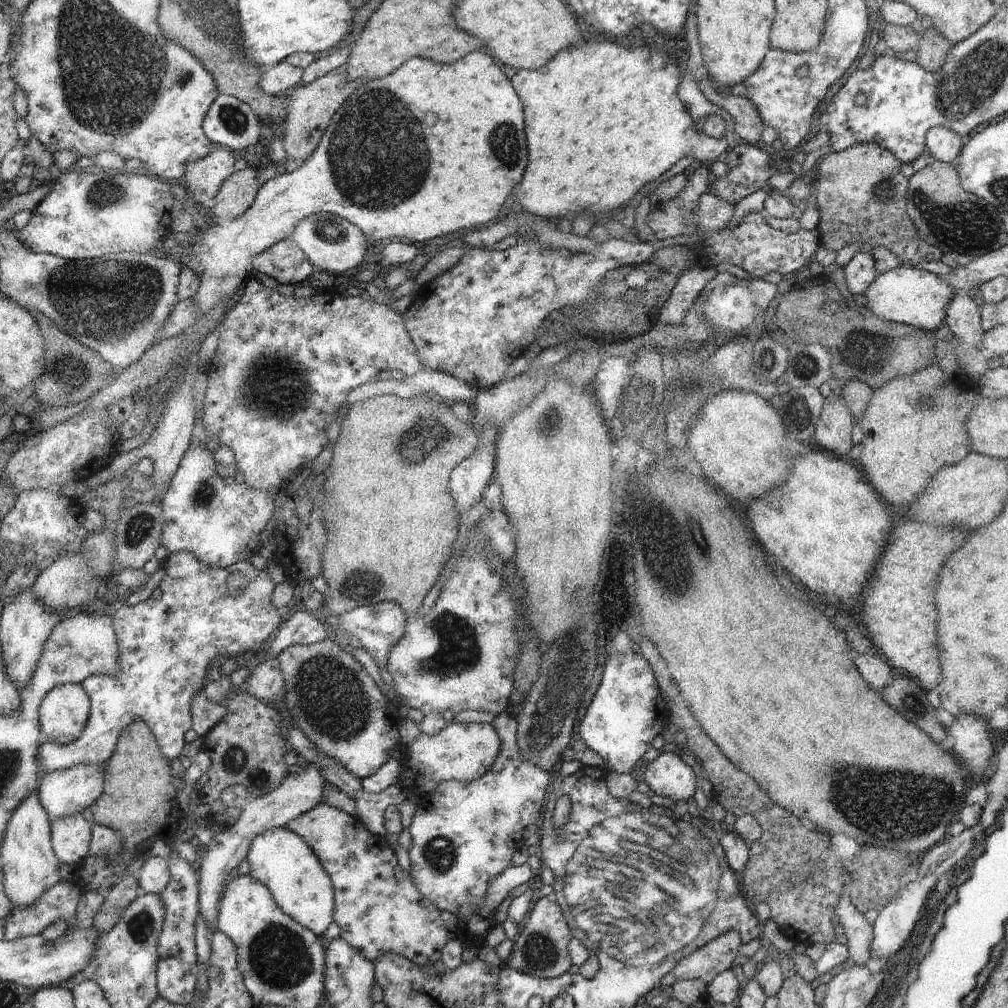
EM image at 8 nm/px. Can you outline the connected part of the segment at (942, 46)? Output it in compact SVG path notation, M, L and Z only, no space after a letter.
M933 26L924 30L916 50L916 62L928 72L937 71L943 64L948 51L955 44L946 40Z

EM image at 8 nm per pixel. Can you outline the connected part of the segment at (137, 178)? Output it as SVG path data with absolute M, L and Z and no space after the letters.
M74 168L66 170L54 181L51 192L32 210L30 222L17 236L30 252L54 255L71 261L104 258L107 255L118 255L119 252L147 254L150 250L161 248L164 240L172 238L170 225L175 200L170 191L172 185L172 181L125 171L111 172L105 169L93 174Z

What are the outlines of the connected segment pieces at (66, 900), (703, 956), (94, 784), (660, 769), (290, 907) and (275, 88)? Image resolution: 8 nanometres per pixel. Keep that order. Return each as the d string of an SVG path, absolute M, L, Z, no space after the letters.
M62 880L44 891L44 894L26 908L15 908L5 920L5 940L24 938L28 933L39 934L50 924L64 919L69 922L69 930L80 924L75 917L80 890L70 880Z
M731 930L689 956L678 958L678 962L671 970L675 982L698 979L709 985L716 975L733 967L734 958L740 953L740 945L740 935Z
M80 763L69 769L40 774L37 792L39 801L47 812L50 824L60 818L81 814L83 810L91 808L99 800L105 789L105 774L102 767Z
M661 752L644 772L644 782L655 794L668 796L675 802L694 796L696 778L692 767L674 753Z
M286 827L264 831L252 839L248 851L249 876L263 884L271 893L276 904L292 920L298 921L315 936L321 937L334 914L334 891L328 874L320 861L296 833Z
M285 60L281 63L276 63L276 66L272 65L272 68L266 70L262 75L260 88L266 94L272 96L276 96L280 92L288 92L303 84L301 81L302 72L301 68L296 68Z

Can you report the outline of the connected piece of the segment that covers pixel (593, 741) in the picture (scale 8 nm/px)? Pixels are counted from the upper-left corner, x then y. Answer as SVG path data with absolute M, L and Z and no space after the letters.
M610 648L609 651L601 683L580 722L579 734L587 748L602 758L605 767L628 774L651 748L652 740L671 728L670 716L648 661L632 650L619 653Z

